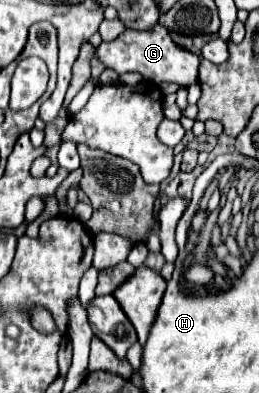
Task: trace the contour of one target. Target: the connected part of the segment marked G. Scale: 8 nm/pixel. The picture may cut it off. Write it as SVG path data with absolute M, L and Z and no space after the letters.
M157 25L151 31L133 31L133 29L125 29L117 39L109 41L109 43L101 43L97 47L97 55L99 59L105 63L105 67L115 69L117 73L129 73L129 71L137 71L143 75L145 81L149 83L177 83L179 87L191 87L197 83L197 73L199 73L199 61L201 57L193 51L183 49L181 45L177 45L169 31L163 25Z

